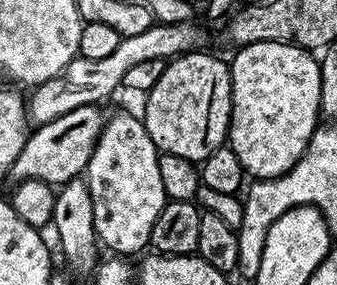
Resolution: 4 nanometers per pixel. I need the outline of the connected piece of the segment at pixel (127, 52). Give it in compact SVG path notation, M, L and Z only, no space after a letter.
M193 21L181 23L153 23L149 31L141 31L138 35L120 37L117 48L106 59L85 59L74 57L53 79L34 86L32 97L29 97L27 116L32 126L38 127L53 119L61 119L76 107L99 105L106 97L120 92L125 74L136 63L146 63L149 59L161 59L168 62L180 53L189 53L200 48L203 41L202 24Z

